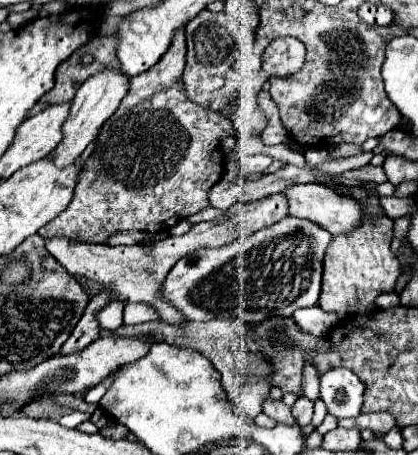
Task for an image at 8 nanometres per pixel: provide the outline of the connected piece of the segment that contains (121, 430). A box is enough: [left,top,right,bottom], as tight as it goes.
[102,423,130,439]

